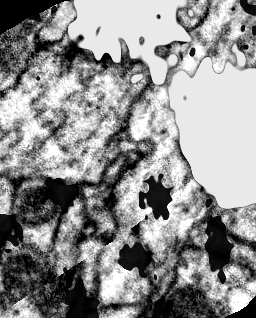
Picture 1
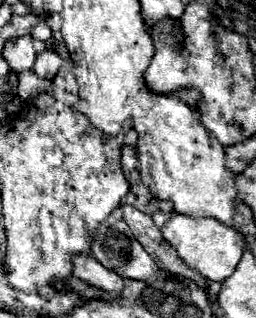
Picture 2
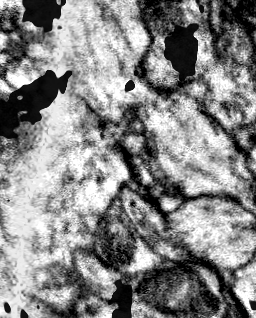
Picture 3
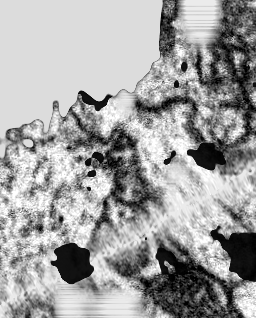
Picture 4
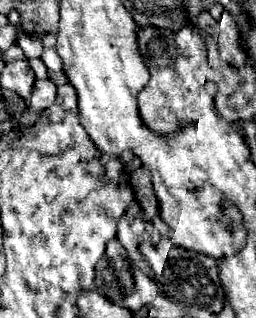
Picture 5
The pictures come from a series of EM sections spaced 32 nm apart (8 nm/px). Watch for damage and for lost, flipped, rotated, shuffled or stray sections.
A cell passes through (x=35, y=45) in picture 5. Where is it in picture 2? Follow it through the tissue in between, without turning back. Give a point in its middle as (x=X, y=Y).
(x=43, y=31)

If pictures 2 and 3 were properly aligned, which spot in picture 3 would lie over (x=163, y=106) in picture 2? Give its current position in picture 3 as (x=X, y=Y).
(x=166, y=98)

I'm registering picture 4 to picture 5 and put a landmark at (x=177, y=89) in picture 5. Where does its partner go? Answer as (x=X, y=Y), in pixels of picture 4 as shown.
(x=168, y=71)

